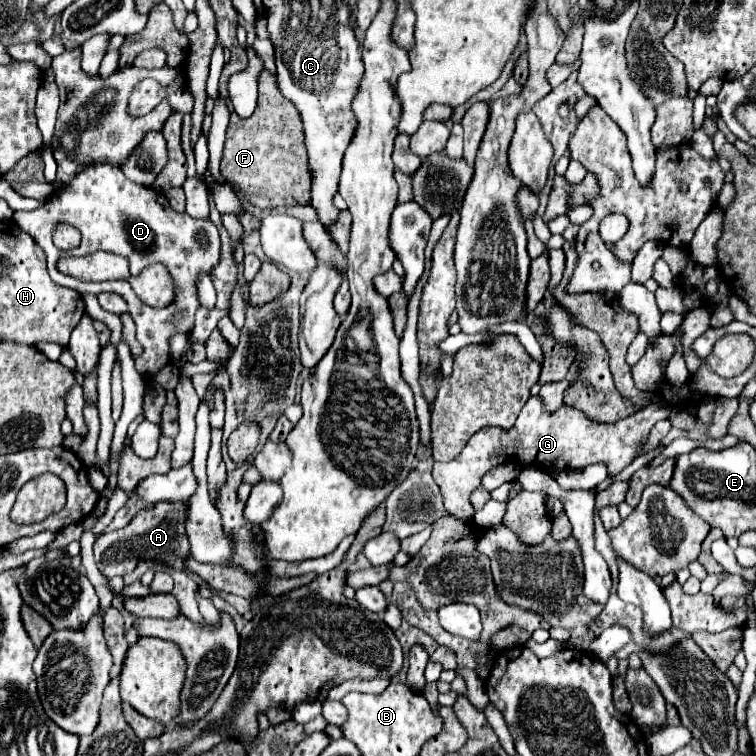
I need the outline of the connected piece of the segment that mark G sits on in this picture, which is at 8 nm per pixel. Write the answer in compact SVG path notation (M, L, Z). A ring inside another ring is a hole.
M530 397L520 411L516 425L510 431L502 431L498 427L478 431L476 435L472 435L472 439L456 459L448 463L436 461L432 467L432 477L442 491L446 511L456 519L468 521L474 515L468 497L480 485L482 475L492 467L498 467L502 463L514 463L518 467L538 465L544 471L572 471L584 469L594 463L604 463L608 467L608 475L614 477L634 461L634 455L636 451L640 451L640 445L646 439L648 431L658 421L668 419L670 409L672 407L668 403L654 403L626 419L602 425L592 423L584 413L568 405L562 405L556 413L546 413L540 397Z

